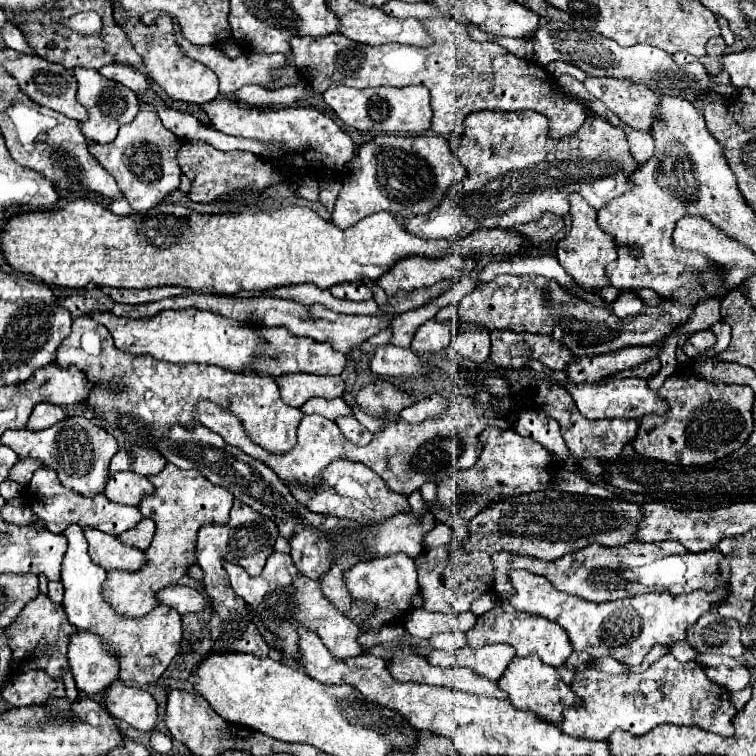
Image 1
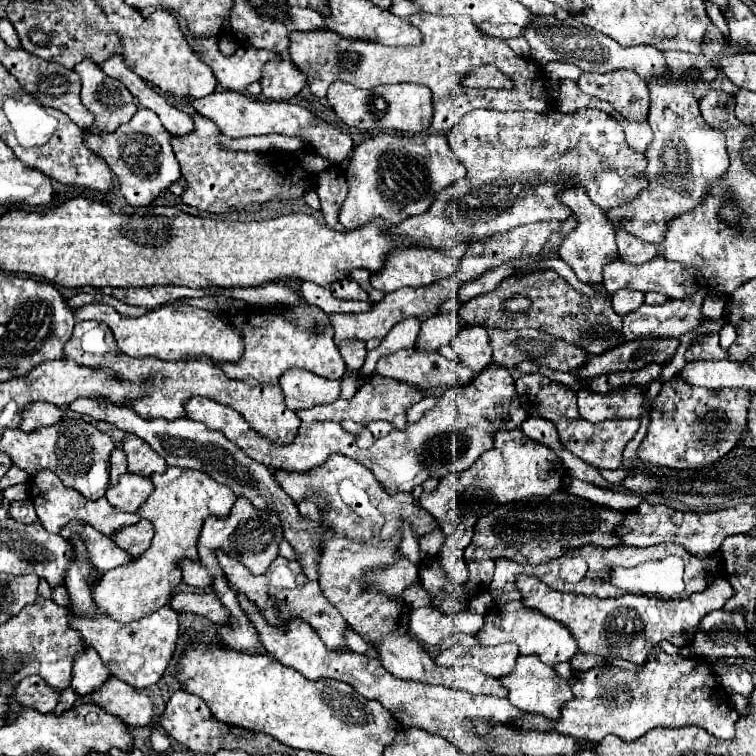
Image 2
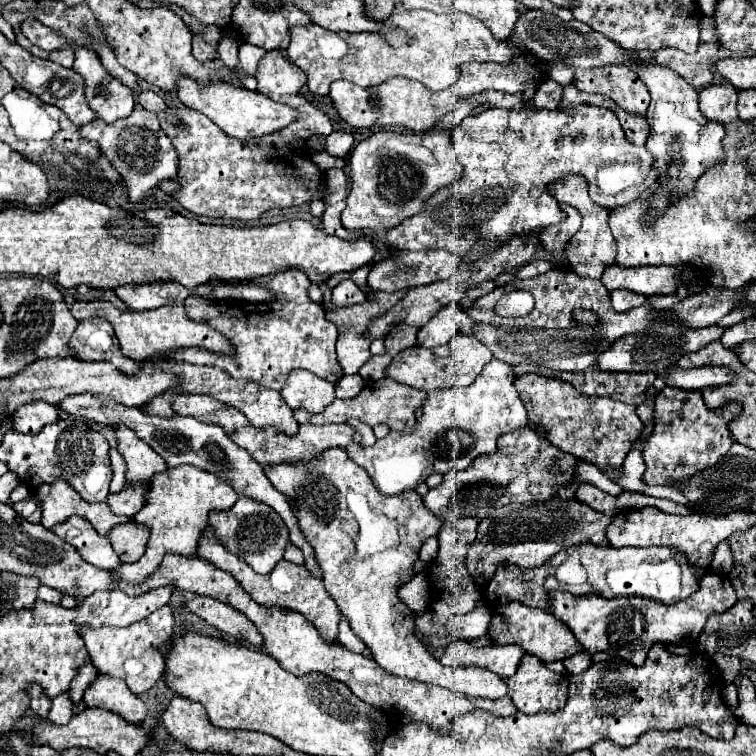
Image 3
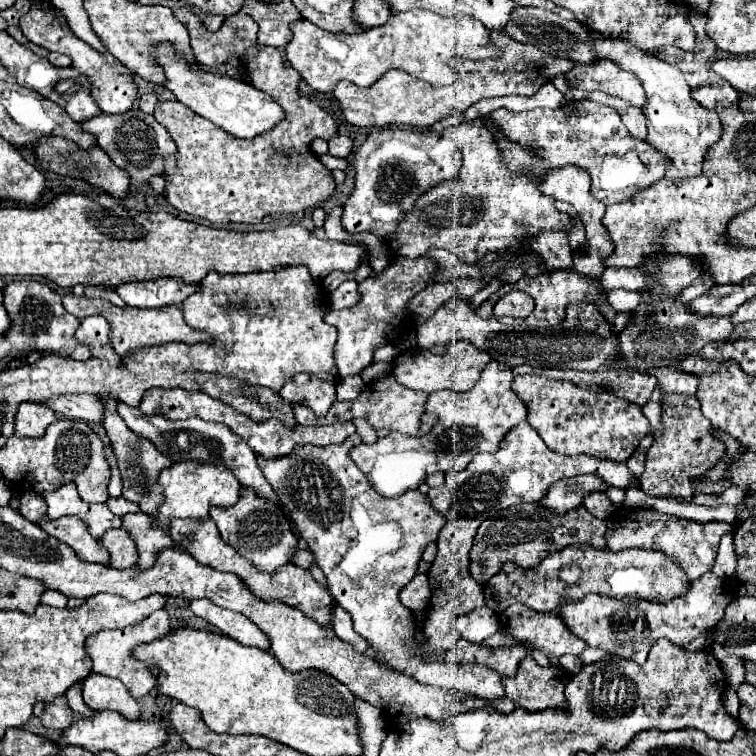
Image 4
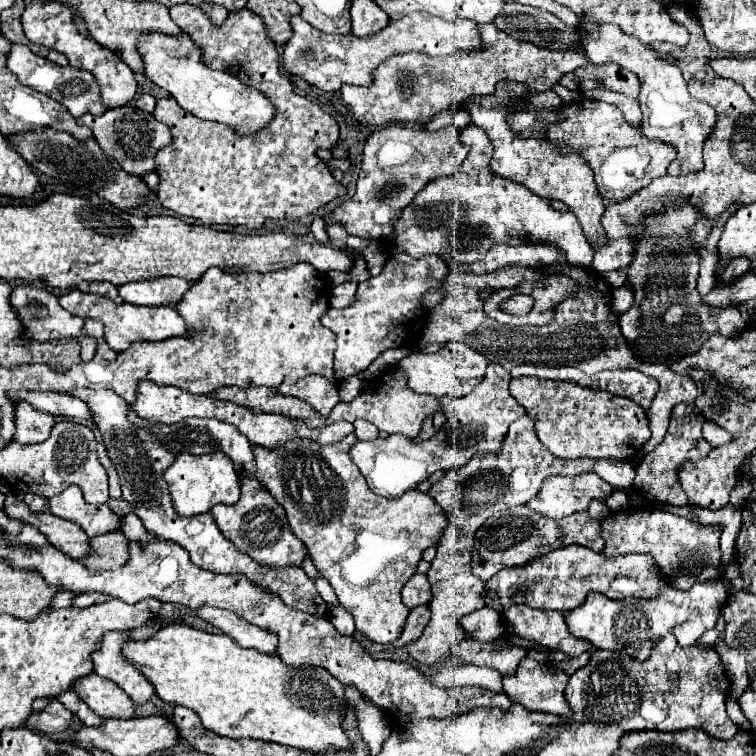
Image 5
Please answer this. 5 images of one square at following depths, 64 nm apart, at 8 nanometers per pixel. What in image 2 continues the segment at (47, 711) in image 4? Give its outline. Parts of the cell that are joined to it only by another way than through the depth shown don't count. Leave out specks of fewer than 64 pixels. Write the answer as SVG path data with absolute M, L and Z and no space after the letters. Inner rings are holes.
M72 688L62 690L62 696L58 698L58 704L56 704L56 708L54 708L54 714L62 716L64 710L68 710L68 708L74 706L74 702L76 702L76 694L74 694L74 690L72 690Z

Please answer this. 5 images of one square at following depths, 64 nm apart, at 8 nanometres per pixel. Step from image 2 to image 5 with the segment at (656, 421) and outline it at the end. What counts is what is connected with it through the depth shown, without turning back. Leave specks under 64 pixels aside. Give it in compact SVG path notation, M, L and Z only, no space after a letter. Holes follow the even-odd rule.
M678 404L670 418L670 428L662 440L662 444L644 456L644 460L636 466L636 478L634 478L634 492L648 500L668 502L674 506L688 506L688 498L684 496L684 490L678 484L678 468L684 460L698 460L706 456L712 446L702 438L702 416L696 414L696 408L692 404Z

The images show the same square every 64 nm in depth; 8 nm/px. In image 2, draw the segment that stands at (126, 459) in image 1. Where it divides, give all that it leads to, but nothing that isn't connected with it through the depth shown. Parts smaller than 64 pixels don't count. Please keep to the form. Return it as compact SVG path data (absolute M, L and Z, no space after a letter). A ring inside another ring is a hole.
M116 446L112 450L112 456L110 456L110 464L112 464L112 472L110 472L110 484L116 484L116 480L120 480L122 474L126 474L126 458L124 458L124 452L120 450L120 446Z

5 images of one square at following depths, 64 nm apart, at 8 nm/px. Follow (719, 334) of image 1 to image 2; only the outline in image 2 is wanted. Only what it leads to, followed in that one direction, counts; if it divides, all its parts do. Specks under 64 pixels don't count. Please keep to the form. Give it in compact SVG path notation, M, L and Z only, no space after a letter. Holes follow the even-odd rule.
M726 324L718 334L720 334L720 346L722 348L730 348L734 344L736 336L738 336L738 328L732 326L732 324Z

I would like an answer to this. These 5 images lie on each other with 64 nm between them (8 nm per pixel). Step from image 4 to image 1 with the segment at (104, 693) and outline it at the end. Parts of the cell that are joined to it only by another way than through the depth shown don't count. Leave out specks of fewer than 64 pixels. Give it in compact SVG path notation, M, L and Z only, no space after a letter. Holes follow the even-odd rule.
M116 680L108 686L104 702L112 716L128 722L136 730L154 730L158 724L158 706L152 694L142 688L134 688Z

